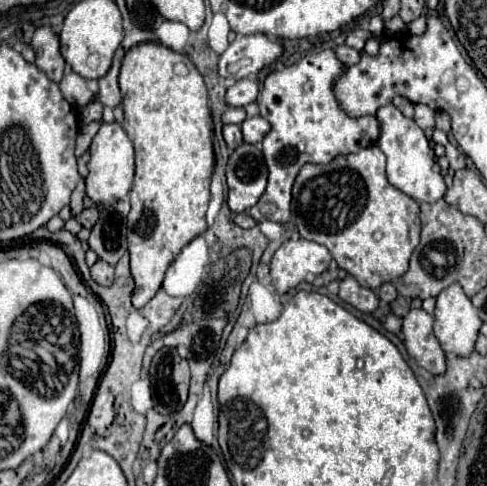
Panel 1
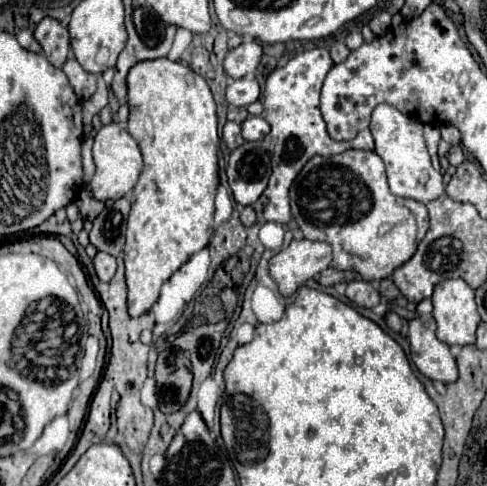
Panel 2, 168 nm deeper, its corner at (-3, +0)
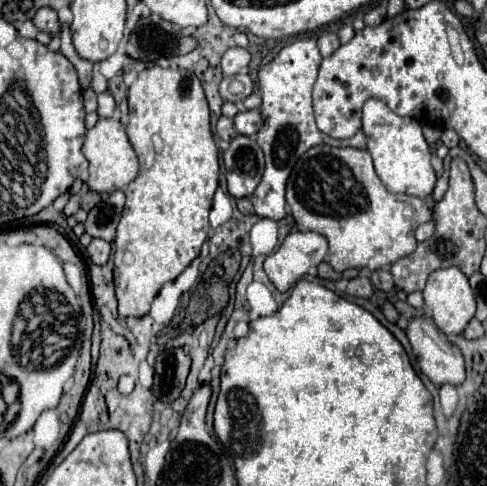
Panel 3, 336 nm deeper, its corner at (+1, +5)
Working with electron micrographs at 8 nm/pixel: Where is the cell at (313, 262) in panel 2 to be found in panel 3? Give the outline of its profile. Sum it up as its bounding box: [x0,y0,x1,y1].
[265,232,327,292]

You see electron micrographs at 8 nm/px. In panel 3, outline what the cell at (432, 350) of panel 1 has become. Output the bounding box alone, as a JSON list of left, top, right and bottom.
[407,318,465,386]

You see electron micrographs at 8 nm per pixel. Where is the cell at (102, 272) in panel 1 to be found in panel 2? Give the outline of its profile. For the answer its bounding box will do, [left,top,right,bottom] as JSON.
[93,253,115,281]

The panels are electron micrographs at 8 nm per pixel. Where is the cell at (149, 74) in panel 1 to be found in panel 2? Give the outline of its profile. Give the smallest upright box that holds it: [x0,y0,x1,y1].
[125,59,217,317]

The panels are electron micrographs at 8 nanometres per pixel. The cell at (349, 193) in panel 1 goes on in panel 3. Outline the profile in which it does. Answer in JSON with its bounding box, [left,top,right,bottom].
[287,146,432,272]

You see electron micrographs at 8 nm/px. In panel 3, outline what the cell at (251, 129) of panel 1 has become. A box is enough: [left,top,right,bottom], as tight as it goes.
[233,110,263,136]

